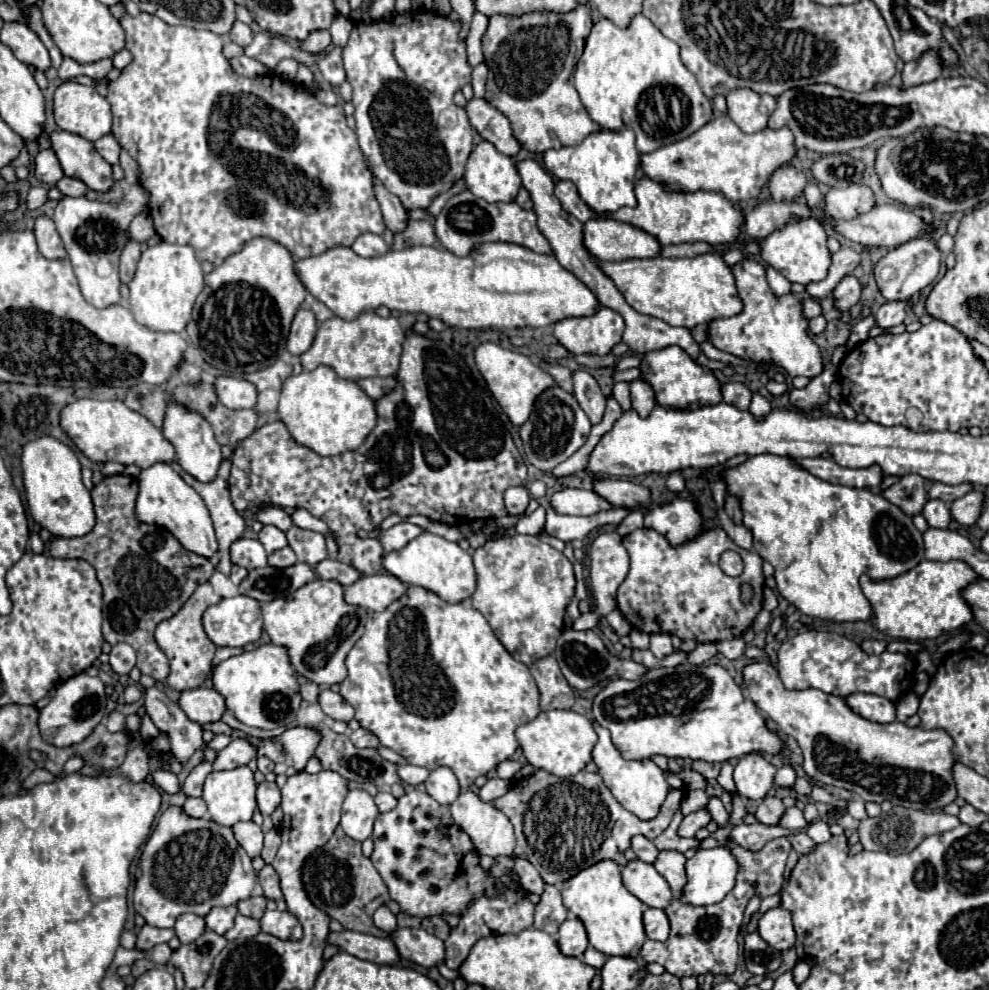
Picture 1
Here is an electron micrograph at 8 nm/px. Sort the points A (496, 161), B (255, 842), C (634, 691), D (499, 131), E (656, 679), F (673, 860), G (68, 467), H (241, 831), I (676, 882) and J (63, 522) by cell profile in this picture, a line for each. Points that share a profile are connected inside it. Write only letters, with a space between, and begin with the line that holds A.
A
B H
C E
D
F I
G J

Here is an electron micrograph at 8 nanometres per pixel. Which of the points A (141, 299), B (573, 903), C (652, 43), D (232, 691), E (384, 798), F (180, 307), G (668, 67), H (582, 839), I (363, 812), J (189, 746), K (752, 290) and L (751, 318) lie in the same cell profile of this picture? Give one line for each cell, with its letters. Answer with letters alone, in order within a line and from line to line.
A F
B
C G
D
E
H
I
J
K L

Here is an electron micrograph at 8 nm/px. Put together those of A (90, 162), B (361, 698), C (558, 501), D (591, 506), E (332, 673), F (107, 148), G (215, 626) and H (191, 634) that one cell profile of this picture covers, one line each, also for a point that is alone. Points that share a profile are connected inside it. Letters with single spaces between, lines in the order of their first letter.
A
B
C D
E
F
G
H

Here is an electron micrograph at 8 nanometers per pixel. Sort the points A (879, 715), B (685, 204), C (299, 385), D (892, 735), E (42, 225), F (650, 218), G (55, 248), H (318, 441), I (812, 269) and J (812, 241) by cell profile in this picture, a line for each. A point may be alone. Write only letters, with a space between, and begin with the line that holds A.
A
B F
C H
D
E G
I J

